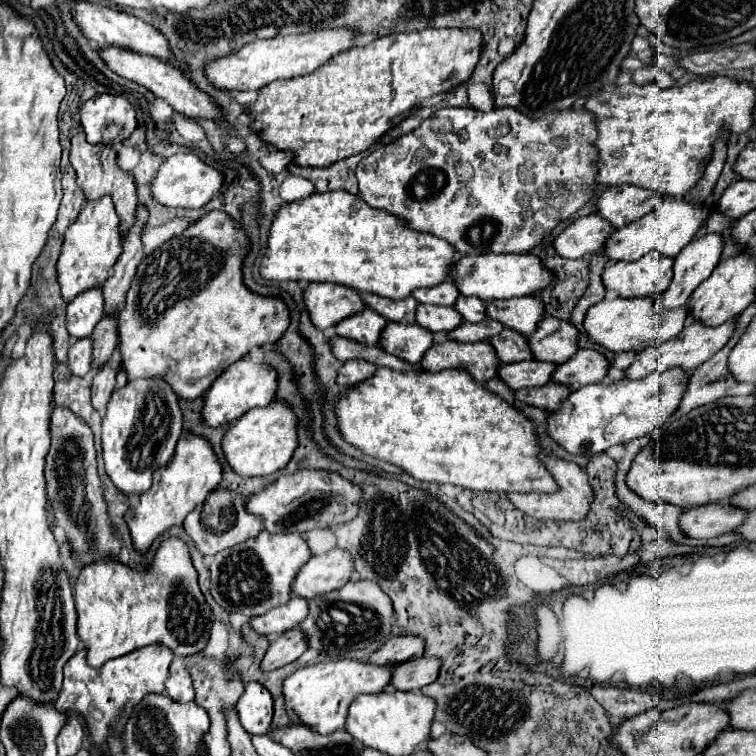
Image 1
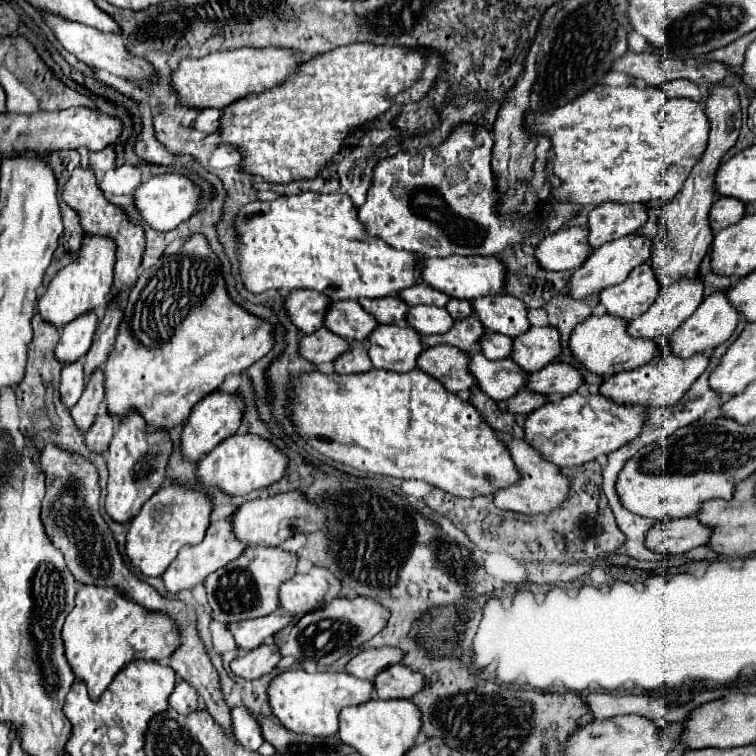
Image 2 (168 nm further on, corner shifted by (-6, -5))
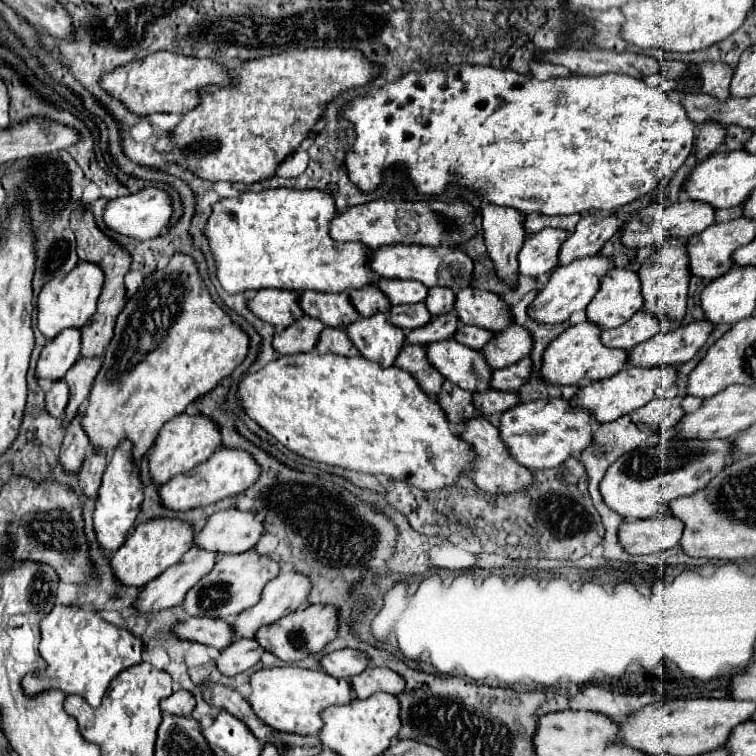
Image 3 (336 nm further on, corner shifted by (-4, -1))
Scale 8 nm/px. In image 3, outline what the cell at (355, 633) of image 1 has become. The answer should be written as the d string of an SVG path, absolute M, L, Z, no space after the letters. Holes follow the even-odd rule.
M308 606L304 610L296 610L284 618L280 618L280 622L274 622L272 626L262 626L256 632L256 642L272 652L276 658L284 660L284 662L294 662L294 660L302 660L310 654L320 652L330 640L336 638L338 626L336 626L336 610L332 606Z

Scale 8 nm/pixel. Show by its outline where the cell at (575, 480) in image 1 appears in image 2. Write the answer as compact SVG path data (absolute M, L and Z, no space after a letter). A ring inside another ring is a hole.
M510 440L506 444L508 444L508 450L510 450L516 466L522 472L522 480L516 486L500 490L494 496L494 504L500 510L510 510L510 512L528 514L528 516L538 516L538 514L548 514L548 512L558 510L570 494L570 478L566 478L566 474L558 466L554 466L552 462L546 462L542 458L542 454L538 450L534 450L528 442Z

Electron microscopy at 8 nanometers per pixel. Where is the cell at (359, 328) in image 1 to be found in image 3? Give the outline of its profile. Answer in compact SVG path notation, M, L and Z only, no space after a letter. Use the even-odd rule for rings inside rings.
M300 292L298 304L306 316L322 320L324 326L332 328L346 328L348 324L356 322L360 314L354 310L346 292ZM350 320L350 322L344 322Z

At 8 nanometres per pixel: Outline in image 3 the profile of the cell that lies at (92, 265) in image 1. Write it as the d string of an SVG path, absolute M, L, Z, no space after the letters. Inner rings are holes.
M82 262L72 272L52 278L44 284L38 296L38 330L46 336L46 340L54 340L66 328L82 328L90 322L96 312L100 282L104 282L104 274L100 274L100 268Z

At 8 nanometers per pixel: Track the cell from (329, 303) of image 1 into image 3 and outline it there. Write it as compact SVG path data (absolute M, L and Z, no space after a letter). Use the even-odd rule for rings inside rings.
M258 290L254 298L246 302L248 310L256 314L260 320L272 324L276 330L288 326L288 322L294 322L294 318L300 318L300 306L296 306L296 294L290 290Z

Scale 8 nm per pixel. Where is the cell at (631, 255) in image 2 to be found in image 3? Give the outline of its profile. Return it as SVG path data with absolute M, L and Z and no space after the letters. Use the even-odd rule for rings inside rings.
M592 256L592 258L584 258L580 262L572 262L568 266L560 266L554 268L550 274L548 284L544 286L544 290L538 292L538 296L534 298L534 302L528 306L528 316L540 324L560 324L566 322L570 318L572 312L576 310L584 310L584 306L588 306L588 302L594 298L596 290L598 290L598 280L600 274L608 272L612 268L612 262L604 256Z

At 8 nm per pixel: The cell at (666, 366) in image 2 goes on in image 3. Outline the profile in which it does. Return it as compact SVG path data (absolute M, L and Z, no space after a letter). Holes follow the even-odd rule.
M626 366L616 372L614 376L610 378L604 378L604 380L598 380L598 382L592 382L584 388L580 388L576 394L574 394L574 404L582 410L588 410L590 412L590 418L598 424L604 424L604 422L612 422L624 414L630 414L634 410L638 410L640 406L648 404L652 398L654 398L654 390L658 386L662 386L664 390L672 388L676 382L676 368L668 368L664 366L664 370L628 370Z

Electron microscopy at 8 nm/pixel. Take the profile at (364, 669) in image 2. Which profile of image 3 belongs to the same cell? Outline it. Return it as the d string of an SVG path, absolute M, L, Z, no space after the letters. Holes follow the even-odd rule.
M344 648L344 650L336 650L326 654L320 660L320 668L334 676L334 678L352 678L360 672L364 672L368 668L368 656L360 650L352 650L352 648Z

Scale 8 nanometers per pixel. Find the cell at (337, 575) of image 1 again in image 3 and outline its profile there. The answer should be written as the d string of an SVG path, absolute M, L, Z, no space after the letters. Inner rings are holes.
M284 572L264 586L258 604L232 618L230 626L236 636L254 638L260 626L278 622L286 614L298 610L306 602L308 592L310 592L308 578L304 578L298 572Z

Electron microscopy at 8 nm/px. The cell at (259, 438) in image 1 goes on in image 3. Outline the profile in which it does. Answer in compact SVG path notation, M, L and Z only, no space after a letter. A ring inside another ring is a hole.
M220 446L206 462L202 462L188 474L180 474L180 476L172 478L172 482L166 482L158 490L158 496L160 496L160 504L164 508L176 510L176 512L186 512L192 508L214 504L232 494L240 494L248 486L252 486L252 482L256 482L258 476L260 476L260 466L256 466L256 460L252 460L248 452L228 450L228 448Z

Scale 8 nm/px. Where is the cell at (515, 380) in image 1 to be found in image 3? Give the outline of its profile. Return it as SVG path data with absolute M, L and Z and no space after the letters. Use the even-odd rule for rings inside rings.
M450 338L426 344L426 358L446 380L460 388L468 392L488 390L492 368L484 362L484 356L478 350L460 346L454 338Z

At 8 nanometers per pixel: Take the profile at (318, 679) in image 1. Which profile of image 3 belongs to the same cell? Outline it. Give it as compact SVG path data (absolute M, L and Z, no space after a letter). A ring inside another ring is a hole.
M296 666L262 668L250 676L250 696L248 702L254 714L272 730L316 736L320 732L320 710L332 704L346 704L352 700L352 690L348 690L348 680L332 678L322 670L306 670Z

